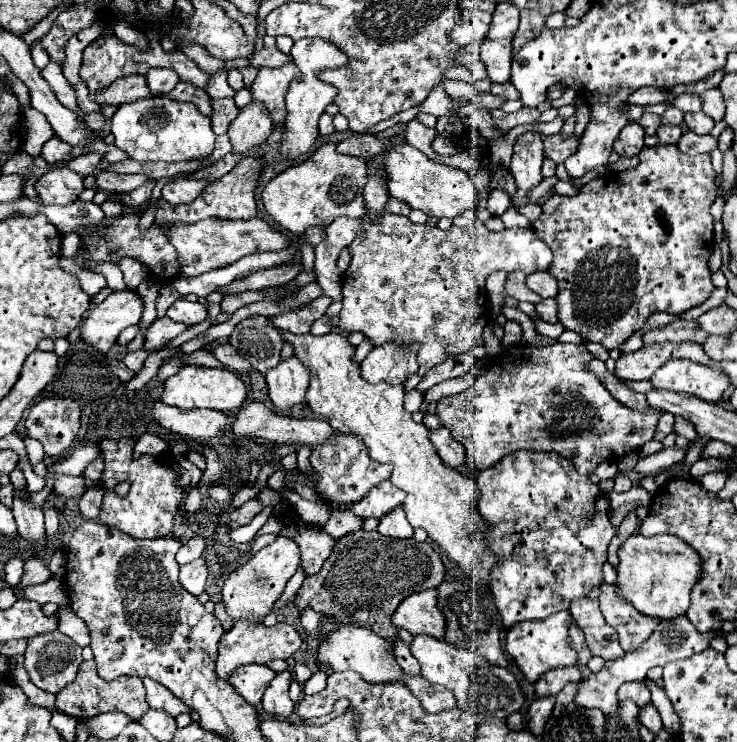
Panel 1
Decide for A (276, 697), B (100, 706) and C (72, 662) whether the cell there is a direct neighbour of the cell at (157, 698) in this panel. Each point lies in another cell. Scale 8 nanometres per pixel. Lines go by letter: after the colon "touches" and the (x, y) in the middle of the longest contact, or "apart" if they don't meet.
A: apart
B: touches (145, 693)
C: apart

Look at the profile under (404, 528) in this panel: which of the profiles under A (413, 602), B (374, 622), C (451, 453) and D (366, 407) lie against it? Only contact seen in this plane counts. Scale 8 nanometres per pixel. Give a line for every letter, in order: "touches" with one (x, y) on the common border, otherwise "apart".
A: apart
B: touches (392, 537)
C: apart
D: touches (406, 517)

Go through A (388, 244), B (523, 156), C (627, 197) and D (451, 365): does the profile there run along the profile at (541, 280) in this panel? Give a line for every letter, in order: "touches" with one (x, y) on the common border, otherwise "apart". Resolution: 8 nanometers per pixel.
A: touches (537, 271)
B: apart
C: touches (557, 282)
D: apart

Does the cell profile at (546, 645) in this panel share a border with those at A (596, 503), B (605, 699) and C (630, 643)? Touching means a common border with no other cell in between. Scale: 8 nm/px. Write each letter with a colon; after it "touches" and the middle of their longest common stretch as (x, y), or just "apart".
A: touches (536, 619)
B: apart
C: apart

